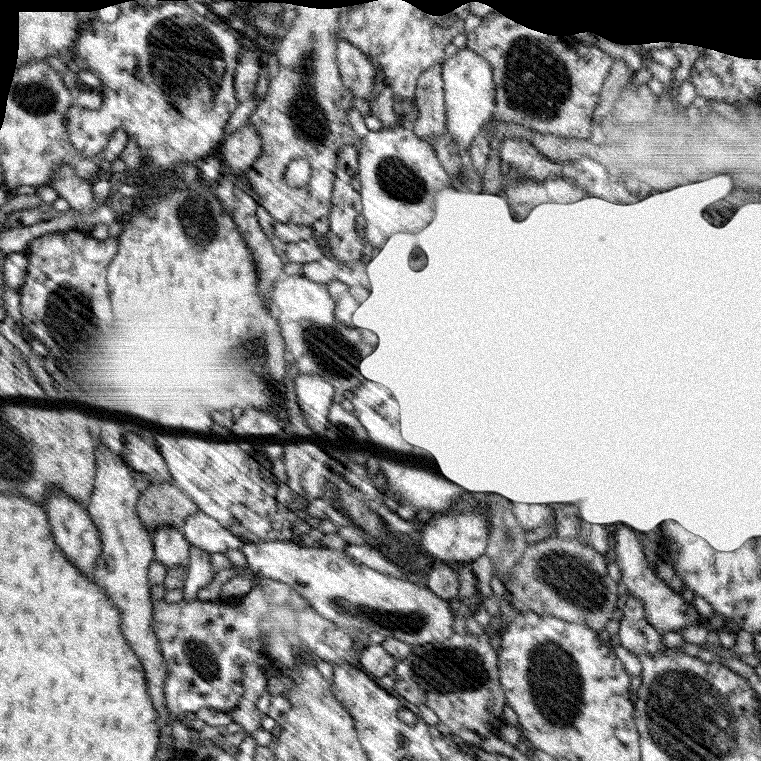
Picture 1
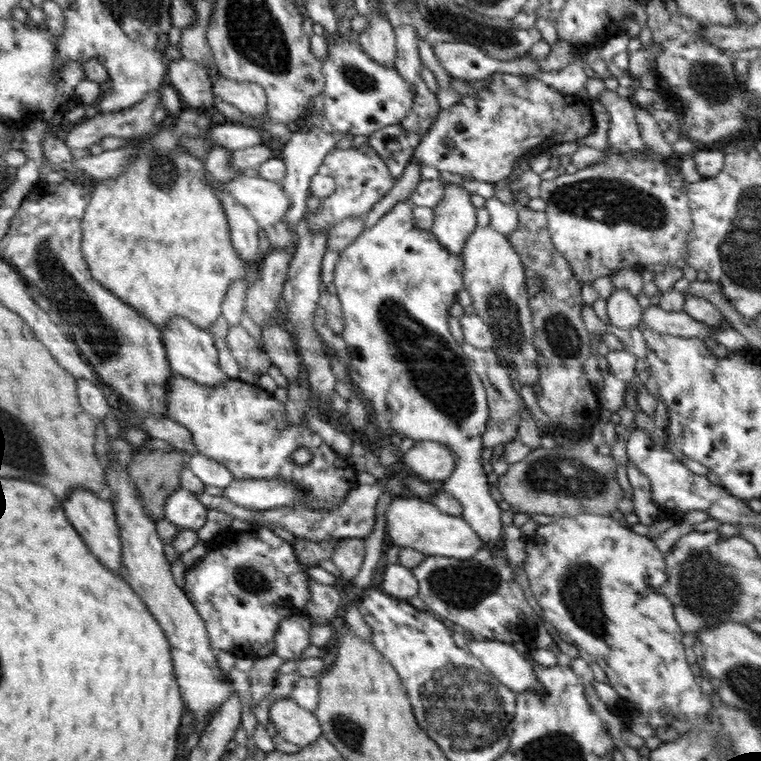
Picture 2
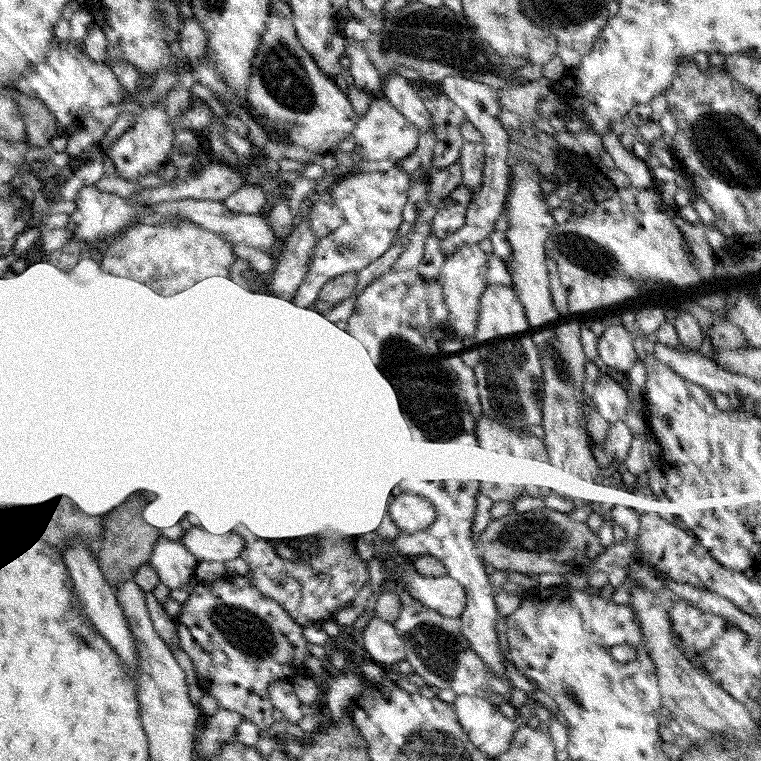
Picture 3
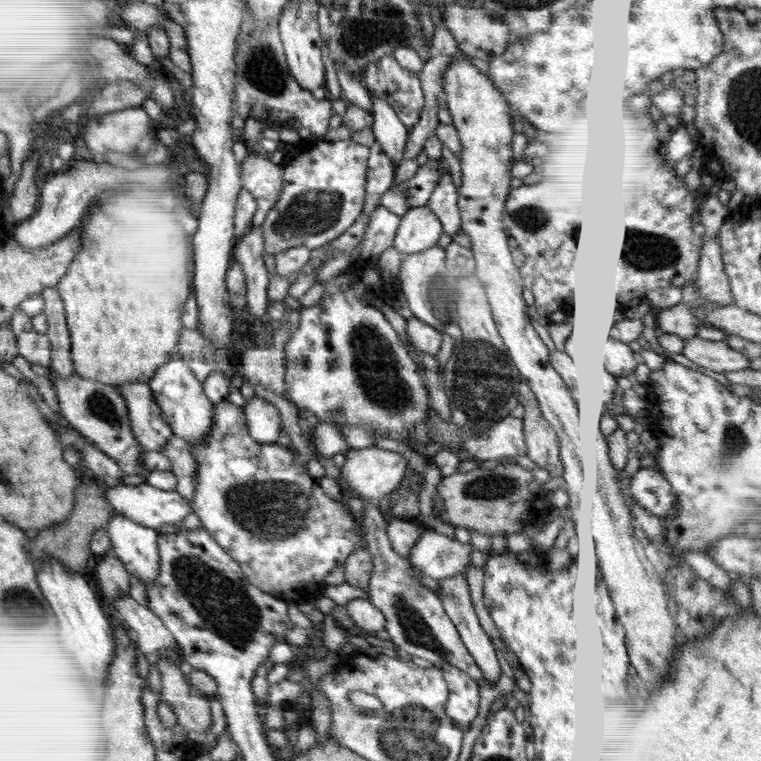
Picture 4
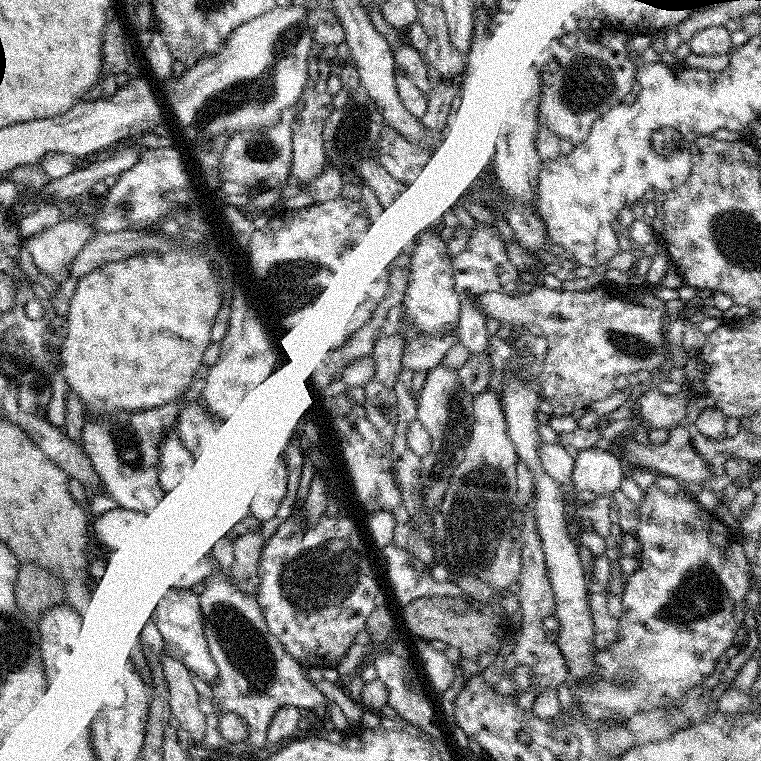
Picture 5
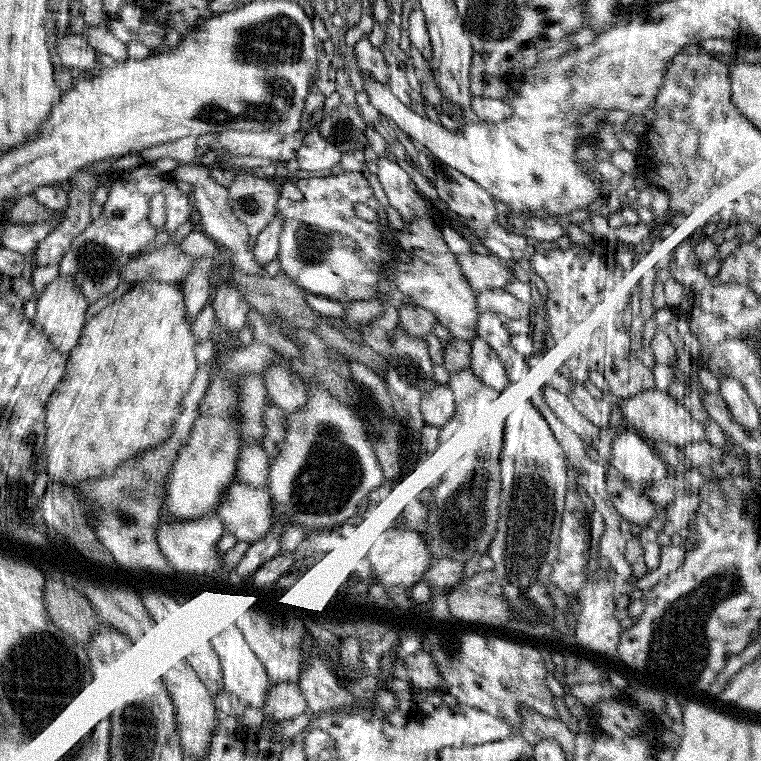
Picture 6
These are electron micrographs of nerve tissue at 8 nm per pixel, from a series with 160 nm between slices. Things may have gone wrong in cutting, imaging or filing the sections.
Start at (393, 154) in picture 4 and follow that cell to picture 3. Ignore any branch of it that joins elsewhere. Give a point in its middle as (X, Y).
(399, 92)

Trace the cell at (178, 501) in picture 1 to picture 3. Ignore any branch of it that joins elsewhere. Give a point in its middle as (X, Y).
(131, 534)

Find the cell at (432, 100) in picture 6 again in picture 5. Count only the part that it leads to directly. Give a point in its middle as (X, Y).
(440, 53)

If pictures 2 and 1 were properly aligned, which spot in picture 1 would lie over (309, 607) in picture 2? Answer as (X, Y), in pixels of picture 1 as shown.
(286, 678)

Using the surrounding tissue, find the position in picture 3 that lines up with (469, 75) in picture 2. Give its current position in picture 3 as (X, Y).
(492, 115)

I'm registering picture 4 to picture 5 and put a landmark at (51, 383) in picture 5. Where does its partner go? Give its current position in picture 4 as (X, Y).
(46, 376)

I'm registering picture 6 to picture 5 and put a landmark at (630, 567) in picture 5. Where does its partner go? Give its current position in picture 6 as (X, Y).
(682, 542)

